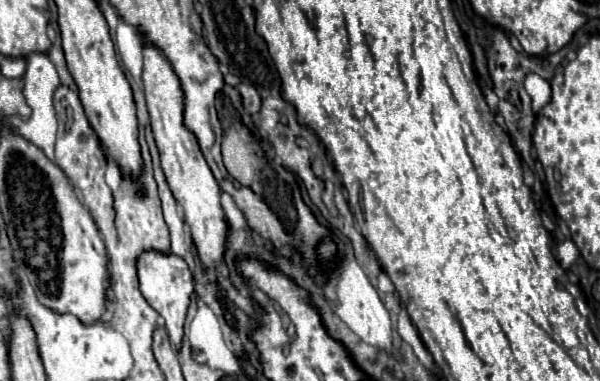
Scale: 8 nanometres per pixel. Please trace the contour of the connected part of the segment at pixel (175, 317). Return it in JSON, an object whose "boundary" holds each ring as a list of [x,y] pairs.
{"boundary":[[[149,251],[139,257],[137,271],[139,271],[139,283],[141,283],[143,297],[165,319],[165,329],[169,333],[169,339],[175,345],[175,349],[179,351],[181,341],[183,341],[183,323],[185,323],[191,293],[193,293],[193,277],[191,277],[187,263],[173,253],[165,255],[165,253]]]}

